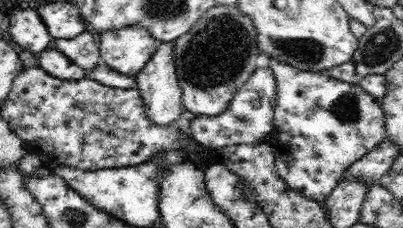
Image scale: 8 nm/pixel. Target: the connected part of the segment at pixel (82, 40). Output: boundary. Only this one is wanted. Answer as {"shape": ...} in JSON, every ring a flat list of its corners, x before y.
{"shape":[[86,29,77,37,71,39,53,40,51,47,64,53,71,61,84,69,84,77,92,78,92,69,100,58,100,47,97,36]]}

